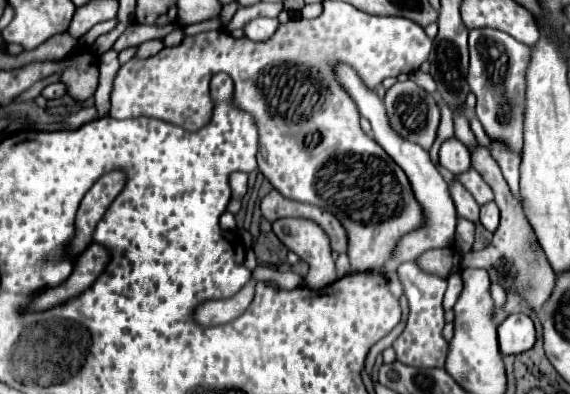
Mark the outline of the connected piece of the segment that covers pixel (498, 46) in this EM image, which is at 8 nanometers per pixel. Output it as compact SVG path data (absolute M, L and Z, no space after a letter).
M497 29L469 31L469 87L477 95L477 119L493 141L505 143L517 155L523 149L523 121L525 121L525 71L531 61L527 45L513 39L509 33Z

